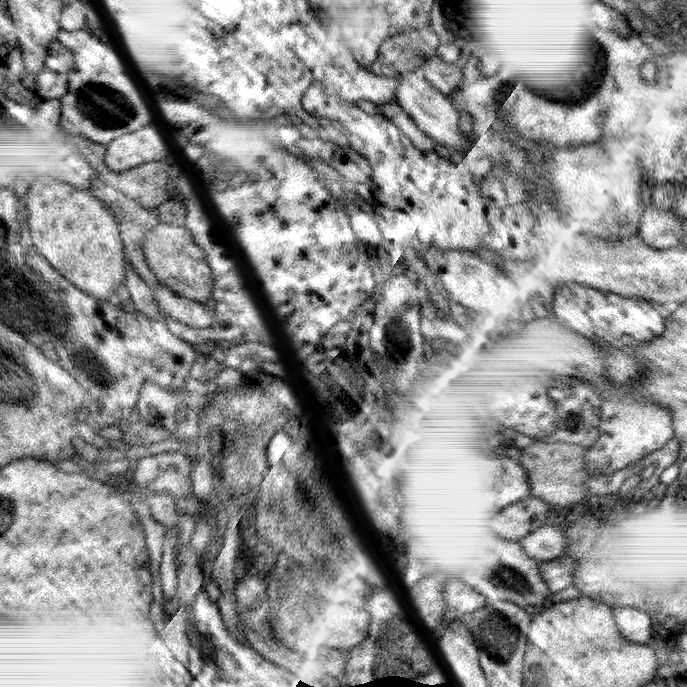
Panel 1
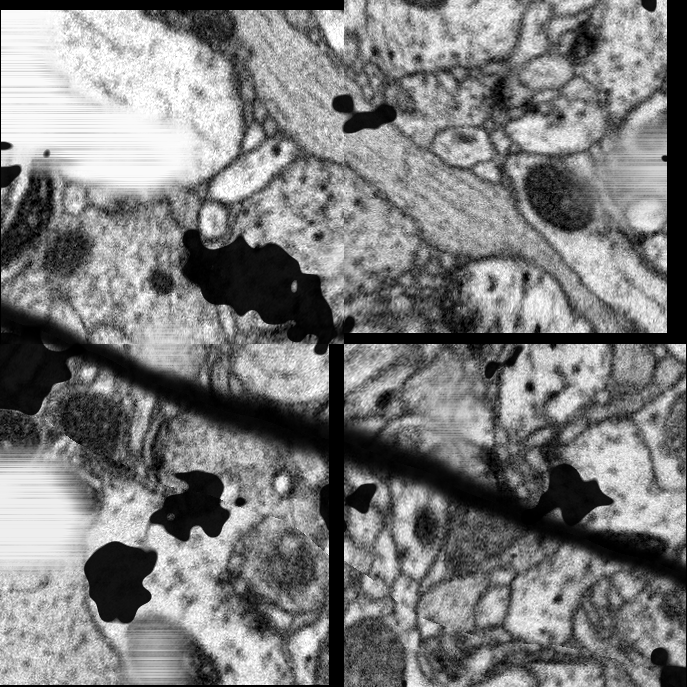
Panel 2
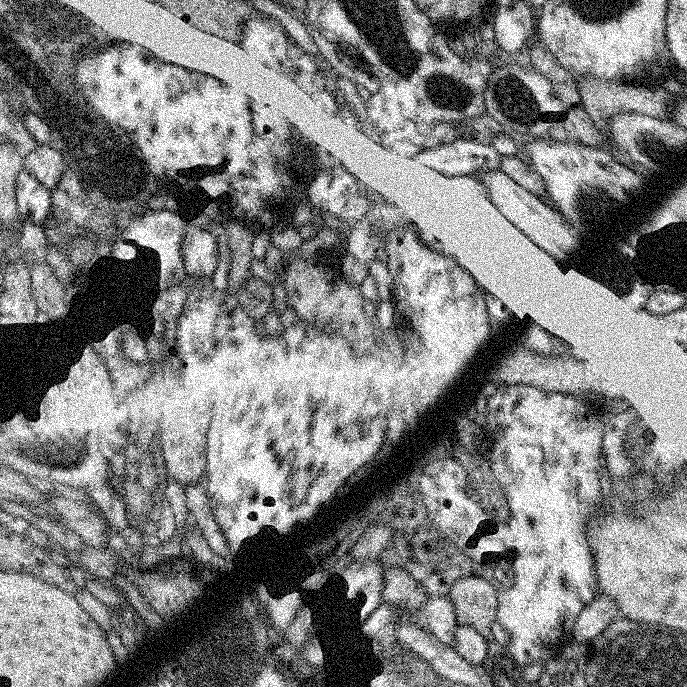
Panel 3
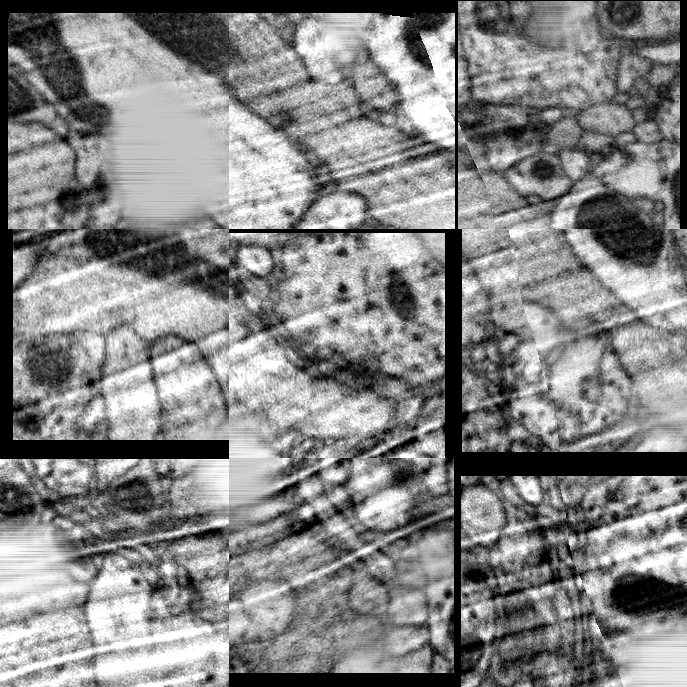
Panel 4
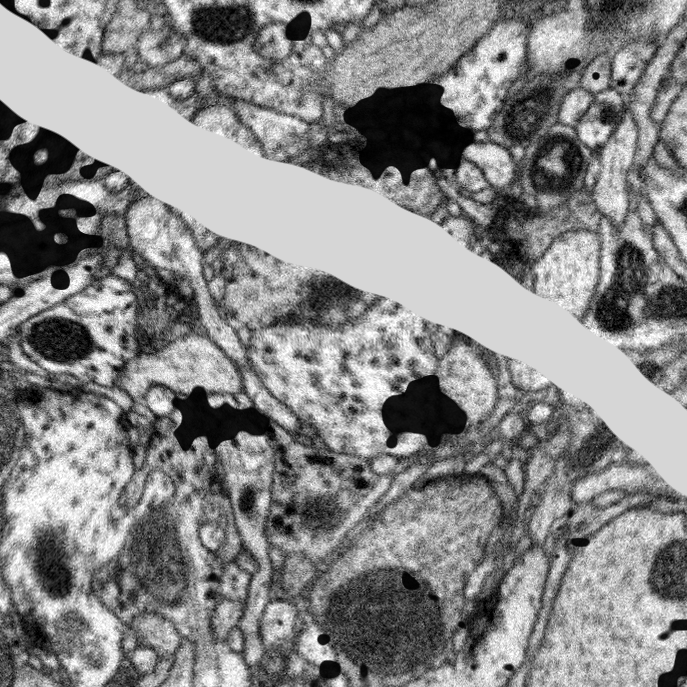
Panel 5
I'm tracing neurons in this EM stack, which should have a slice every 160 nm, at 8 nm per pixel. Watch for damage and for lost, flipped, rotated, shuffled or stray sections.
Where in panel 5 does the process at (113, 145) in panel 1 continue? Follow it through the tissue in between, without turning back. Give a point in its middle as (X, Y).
(493, 159)

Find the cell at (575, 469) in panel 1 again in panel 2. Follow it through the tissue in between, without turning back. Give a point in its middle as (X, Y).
(448, 610)

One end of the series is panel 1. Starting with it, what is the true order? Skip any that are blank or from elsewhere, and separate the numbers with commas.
1, 3, 5, 2, 4

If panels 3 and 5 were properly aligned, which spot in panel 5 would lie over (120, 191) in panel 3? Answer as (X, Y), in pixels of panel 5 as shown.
(523, 129)

